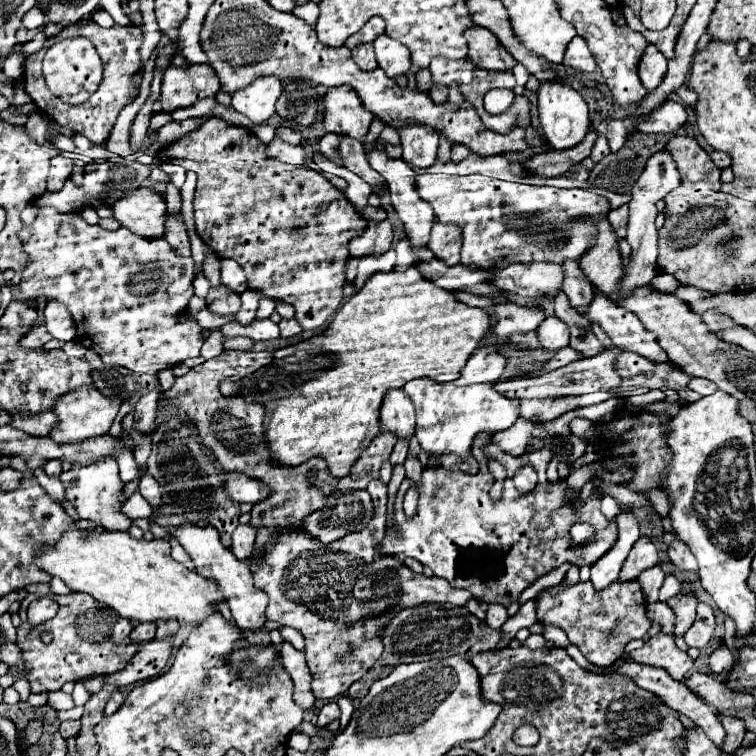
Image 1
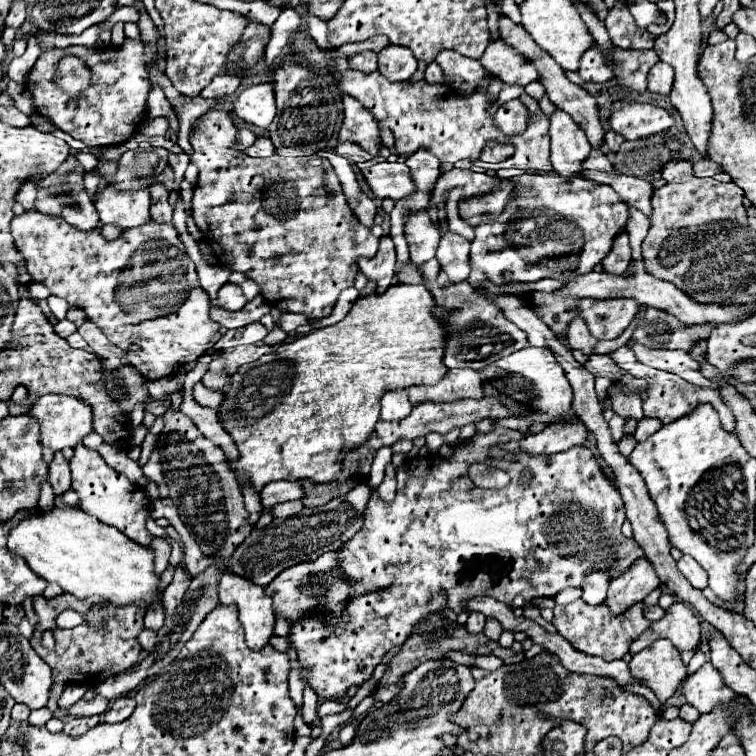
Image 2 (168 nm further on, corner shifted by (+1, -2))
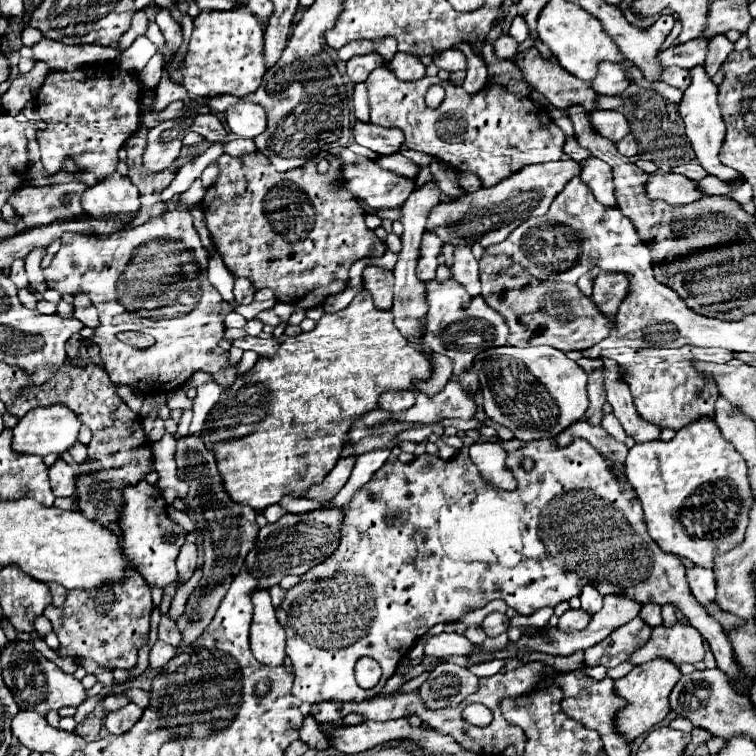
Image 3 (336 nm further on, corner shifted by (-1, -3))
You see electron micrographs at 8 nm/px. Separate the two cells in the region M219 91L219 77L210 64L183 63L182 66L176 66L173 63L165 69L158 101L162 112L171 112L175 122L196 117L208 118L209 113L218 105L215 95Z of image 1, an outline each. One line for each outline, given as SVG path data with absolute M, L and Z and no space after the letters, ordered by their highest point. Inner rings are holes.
M173 63L165 69L158 101L161 103L162 112L173 112L176 109L191 107L200 99L215 96L219 91L221 91L219 77L210 64L183 63L182 66L176 66Z
M216 96L205 97L197 101L197 103L192 104L191 107L176 109L176 111L171 112L172 119L178 122L196 117L208 118L209 113L215 109L217 105L218 101L216 100Z

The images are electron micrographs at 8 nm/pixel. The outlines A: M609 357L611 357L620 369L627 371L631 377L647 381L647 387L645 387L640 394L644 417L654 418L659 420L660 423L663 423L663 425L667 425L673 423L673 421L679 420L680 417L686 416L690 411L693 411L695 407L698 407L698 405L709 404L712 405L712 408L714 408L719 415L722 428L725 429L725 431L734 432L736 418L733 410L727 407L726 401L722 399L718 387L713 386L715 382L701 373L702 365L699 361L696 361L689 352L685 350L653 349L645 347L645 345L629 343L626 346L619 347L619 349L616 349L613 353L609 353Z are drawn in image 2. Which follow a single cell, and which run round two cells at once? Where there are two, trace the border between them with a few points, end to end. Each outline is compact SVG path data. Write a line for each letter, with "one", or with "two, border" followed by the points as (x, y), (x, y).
A: two, border (627, 345), (645, 364), (674, 372), (693, 384), (712, 386)

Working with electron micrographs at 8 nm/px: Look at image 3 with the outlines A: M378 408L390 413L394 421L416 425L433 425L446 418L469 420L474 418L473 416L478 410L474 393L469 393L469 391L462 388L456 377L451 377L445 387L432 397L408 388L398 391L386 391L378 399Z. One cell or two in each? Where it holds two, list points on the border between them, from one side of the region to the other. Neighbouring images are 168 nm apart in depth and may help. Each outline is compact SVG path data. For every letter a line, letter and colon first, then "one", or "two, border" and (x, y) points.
A: two, border (416, 391), (414, 401), (410, 407), (391, 414)

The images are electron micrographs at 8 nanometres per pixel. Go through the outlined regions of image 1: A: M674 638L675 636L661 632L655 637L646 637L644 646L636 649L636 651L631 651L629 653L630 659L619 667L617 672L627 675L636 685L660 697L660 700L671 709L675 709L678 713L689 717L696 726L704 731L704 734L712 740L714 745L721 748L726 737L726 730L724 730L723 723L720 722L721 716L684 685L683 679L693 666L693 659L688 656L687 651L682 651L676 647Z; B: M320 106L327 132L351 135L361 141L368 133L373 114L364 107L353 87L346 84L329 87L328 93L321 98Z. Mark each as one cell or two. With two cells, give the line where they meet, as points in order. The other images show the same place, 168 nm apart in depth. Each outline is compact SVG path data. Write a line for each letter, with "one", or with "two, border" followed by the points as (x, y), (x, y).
A: two, border (629, 660), (633, 659), (643, 664), (661, 666), (673, 678), (682, 681)
B: one

